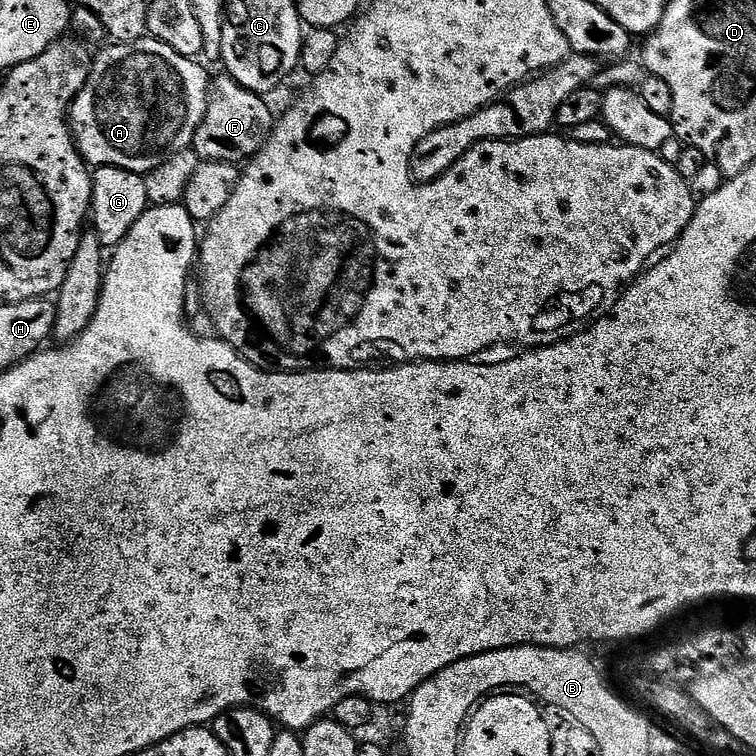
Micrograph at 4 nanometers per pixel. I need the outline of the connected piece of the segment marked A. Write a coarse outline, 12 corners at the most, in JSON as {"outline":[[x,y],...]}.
{"outline":[[151,38],[95,53],[71,106],[89,165],[193,147],[203,63]]}

